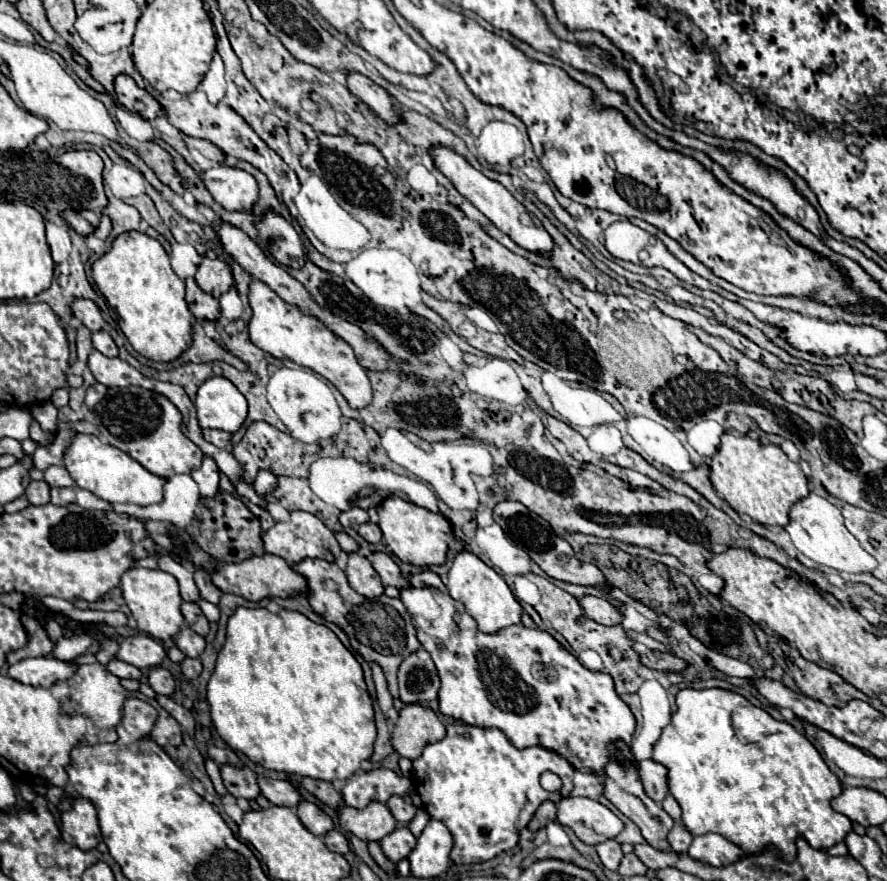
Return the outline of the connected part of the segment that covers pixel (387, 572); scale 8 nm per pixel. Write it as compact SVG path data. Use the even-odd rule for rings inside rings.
M372 552L368 554L368 560L372 562L372 568L380 574L384 586L408 586L406 580L400 578L400 568L394 564L394 560L384 552Z

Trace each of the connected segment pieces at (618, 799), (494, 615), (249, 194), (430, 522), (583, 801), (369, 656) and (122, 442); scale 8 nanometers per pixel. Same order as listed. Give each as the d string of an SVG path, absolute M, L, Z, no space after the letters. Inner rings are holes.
M614 740L608 744L608 764L604 766L604 774L602 774L602 786L604 786L604 796L626 816L630 818L642 832L642 836L646 838L646 842L650 846L654 846L656 850L670 850L668 846L668 832L672 830L674 822L672 818L664 812L664 808L654 802L652 798L646 796L642 780L640 780L640 770L638 770L638 762L630 750L628 744L624 744L622 740Z
M460 552L454 558L454 564L448 572L448 594L456 600L460 600L466 608L466 612L478 622L478 628L482 632L494 634L506 626L512 624L520 624L520 616L522 616L522 606L518 604L518 600L514 598L514 594L510 592L508 584L504 582L504 578L500 574L496 574L490 566L486 566L476 554L472 552Z
M218 166L202 172L202 180L214 200L222 204L226 210L248 210L252 212L258 204L258 182L254 180L252 174L238 170L238 168L228 168L228 166Z
M388 496L378 506L378 514L380 514L378 526L384 534L384 542L402 562L408 562L414 566L444 564L446 552L448 552L448 536L452 538L452 526L440 512L436 514L408 500L402 500L398 496Z
M562 798L558 802L558 822L570 826L576 836L592 846L616 838L624 824L622 820L604 804L590 798Z
M306 558L304 562L298 562L294 566L294 570L298 570L302 576L308 578L308 586L310 586L308 600L310 600L312 608L320 616L324 616L326 620L338 624L346 632L352 648L358 654L362 654L366 660L378 662L384 668L390 692L396 698L398 696L398 692L396 692L396 670L408 654L412 654L420 648L416 632L408 630L406 620L398 614L396 608L382 604L378 600L372 600L372 598L364 598L362 594L356 594L356 590L352 590L352 586L348 586L346 574L338 568L336 562Z
M140 386L108 388L106 396L94 408L94 424L100 430L100 438L124 450L148 472L162 478L190 474L202 464L202 450L182 434L180 422L182 414L168 398Z

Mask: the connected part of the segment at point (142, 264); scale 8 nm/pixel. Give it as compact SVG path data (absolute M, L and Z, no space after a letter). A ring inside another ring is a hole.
M142 232L120 234L108 254L92 264L92 276L108 304L122 318L120 328L132 348L148 360L170 362L192 346L194 314L184 300L184 280L176 276L162 244Z

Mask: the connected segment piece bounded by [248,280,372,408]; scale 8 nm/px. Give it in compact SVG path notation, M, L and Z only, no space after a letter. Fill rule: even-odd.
M260 280L250 284L250 306L254 314L248 324L248 332L252 342L260 350L272 354L274 358L288 358L330 380L352 408L364 408L372 402L370 378L366 370L358 364L354 350L344 340L336 338L320 320L300 314L296 306L284 302L274 290L270 290Z

